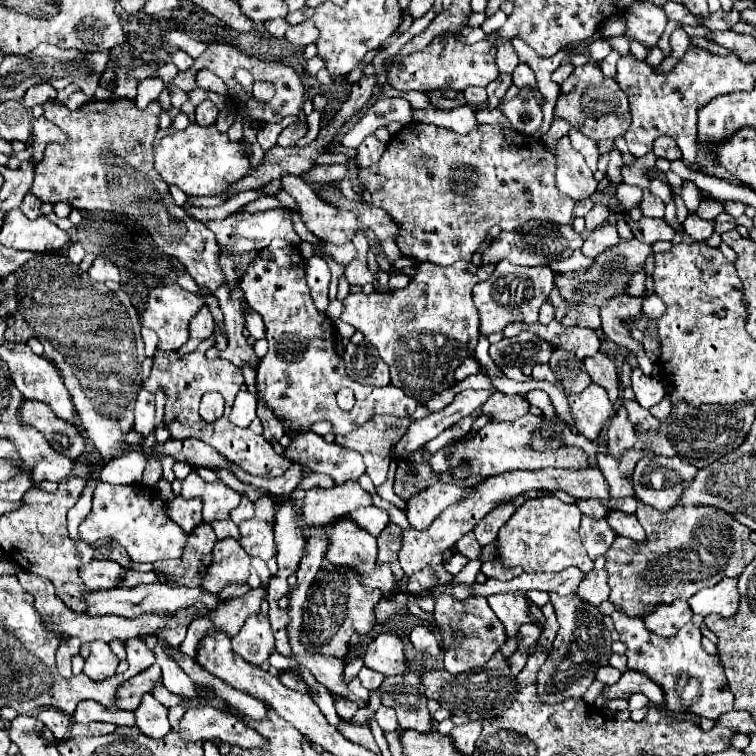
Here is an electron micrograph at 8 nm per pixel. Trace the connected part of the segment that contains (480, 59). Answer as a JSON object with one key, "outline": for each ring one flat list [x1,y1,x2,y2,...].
{"outline":[[452,33,438,35,428,47,418,53,408,55,404,61,394,65,388,73,388,83,398,91,432,91,432,89,456,89,462,91,468,85,488,87,498,77,498,67,494,63,496,49,488,41,478,41,474,45,462,45]]}

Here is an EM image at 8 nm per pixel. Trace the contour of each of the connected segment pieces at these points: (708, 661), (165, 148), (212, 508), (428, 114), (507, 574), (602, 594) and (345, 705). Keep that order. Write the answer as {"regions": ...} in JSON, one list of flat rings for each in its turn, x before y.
{"regions":[[[622,611,612,613,614,629,620,635,620,641,628,647,626,667,630,671,638,671,654,683,662,685,664,691,664,703,662,707,672,715,694,715,694,717,706,717,710,721,718,721,718,717,732,709,734,695,730,687,726,685,724,669,718,659,718,655,708,655,700,645,700,629,694,623,686,623,680,633,674,637,660,637,646,629,642,619,630,619]],[[198,123,166,135,156,147,154,159,162,179,178,185,186,195,220,195,228,185,242,179,250,167,250,161,240,151,240,143,228,141,228,135,220,133,214,125,200,127]],[[194,471,184,480,187,485,181,483,181,496,184,499,200,498,204,501,204,521,228,519,230,511,240,505,240,495,220,481,206,483]],[[458,107,454,111,440,111,440,109,418,109,414,111,414,121,422,123,436,123,446,129,458,131,458,133,470,133,474,127,478,127,474,111,470,107]],[[494,559,492,563,490,561,486,561,484,565,482,565,482,573,486,575,486,577,496,577,496,579,502,579,502,581,508,581,508,579,514,579,514,577,518,577,522,571,518,569,518,567,514,567,514,569,502,569,502,565,500,565,500,559]],[[598,557,594,561,594,569,586,573,586,579,580,583,576,595,592,605,600,605,608,599,610,587,608,587,608,571,606,571,606,557]],[[338,699,338,701,336,701,336,711,338,711,338,715,340,715,344,721,350,721,352,715,358,711,358,705,352,703,352,701,348,701,348,699]]]}

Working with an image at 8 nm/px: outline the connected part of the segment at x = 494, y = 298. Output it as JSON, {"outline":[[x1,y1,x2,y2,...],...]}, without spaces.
{"outline":[[500,261,488,281,474,287,474,303,480,311,480,331,484,335,500,333,508,323,538,321,540,305,548,301,548,293,554,287,554,273,548,265,538,267,516,267,510,261]]}

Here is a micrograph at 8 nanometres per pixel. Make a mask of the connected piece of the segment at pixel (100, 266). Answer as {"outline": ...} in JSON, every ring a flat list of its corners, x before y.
{"outline":[[96,257,92,267,90,267,90,271,88,271,88,275,94,281,116,281,116,283,120,281,118,267,110,259,106,259,106,257]]}

